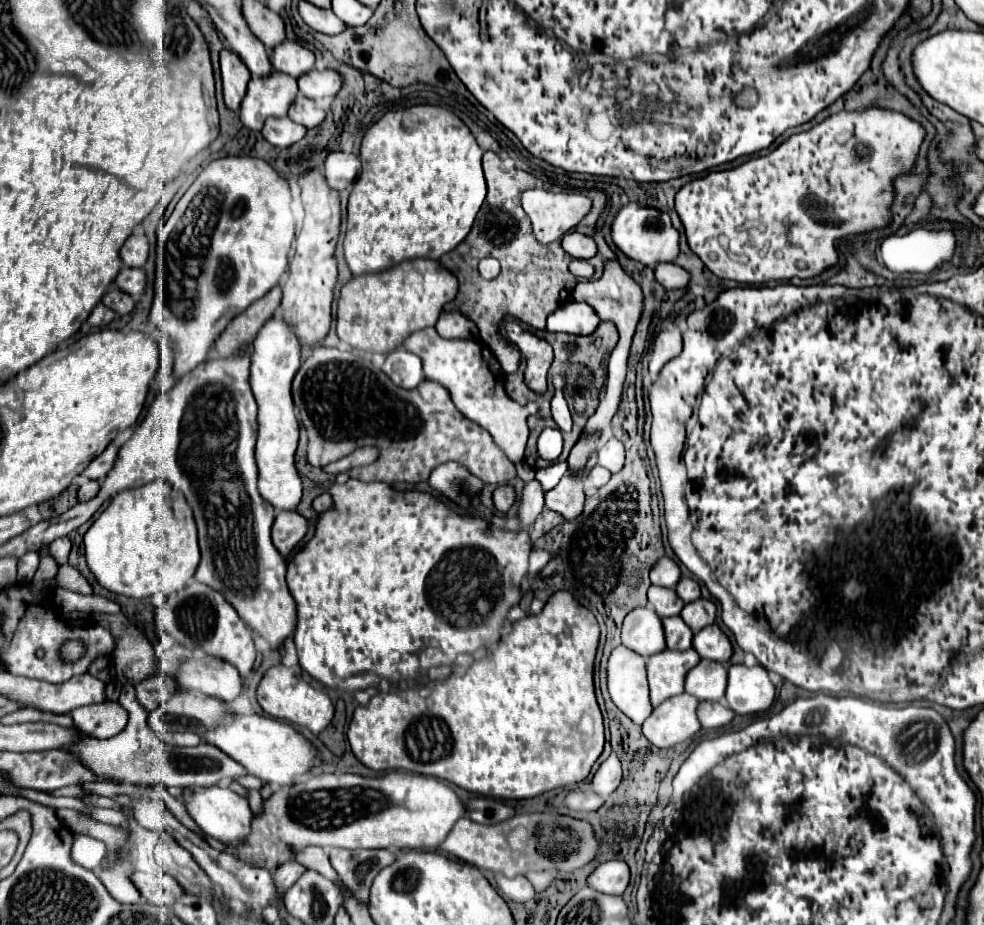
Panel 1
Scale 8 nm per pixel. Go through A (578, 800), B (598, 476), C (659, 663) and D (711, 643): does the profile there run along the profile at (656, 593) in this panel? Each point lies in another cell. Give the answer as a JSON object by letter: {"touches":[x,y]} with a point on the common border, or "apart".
{"A":"apart","B":"apart","C":"apart","D":"apart"}

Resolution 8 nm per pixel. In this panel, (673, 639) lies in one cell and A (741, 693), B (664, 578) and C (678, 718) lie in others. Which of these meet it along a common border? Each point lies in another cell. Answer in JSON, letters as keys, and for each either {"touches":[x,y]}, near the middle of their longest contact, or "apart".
{"A":"apart","B":"apart","C":"apart"}

